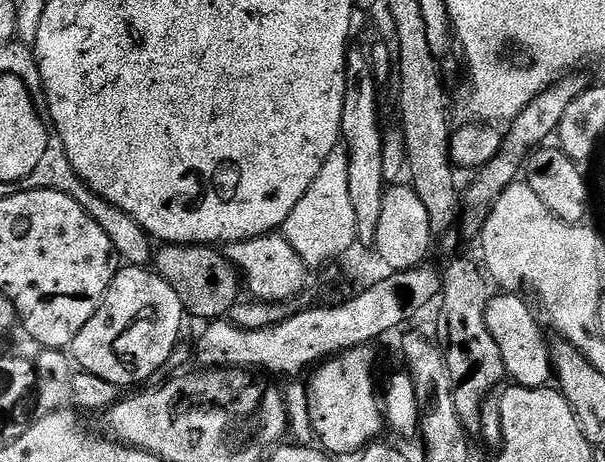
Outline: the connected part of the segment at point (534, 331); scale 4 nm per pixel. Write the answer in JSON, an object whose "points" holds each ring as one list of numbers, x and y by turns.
{"points":[[519,294,492,295,487,301,487,325,489,334,501,346,501,358,503,365,507,368,507,376,510,377,518,387,542,388,550,385,553,380,553,369,551,367,552,349,547,348,547,340,531,313,531,308,519,297]]}

